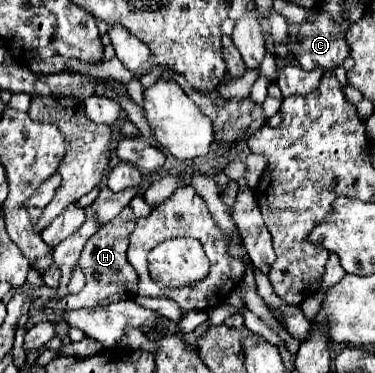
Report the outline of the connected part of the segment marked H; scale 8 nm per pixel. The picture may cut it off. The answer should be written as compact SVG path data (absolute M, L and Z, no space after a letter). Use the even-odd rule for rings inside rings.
M124 207L118 213L118 217L114 217L114 221L106 223L106 227L102 225L86 241L86 245L82 249L82 255L80 255L80 261L78 261L80 267L84 269L84 275L86 275L84 289L76 295L66 295L58 301L50 299L46 303L46 307L70 311L70 309L82 309L82 307L98 307L98 305L106 305L106 303L120 301L120 299L134 299L136 293L138 293L138 275L126 258L128 237L134 231L134 225L136 225L136 217L134 217L130 207Z

